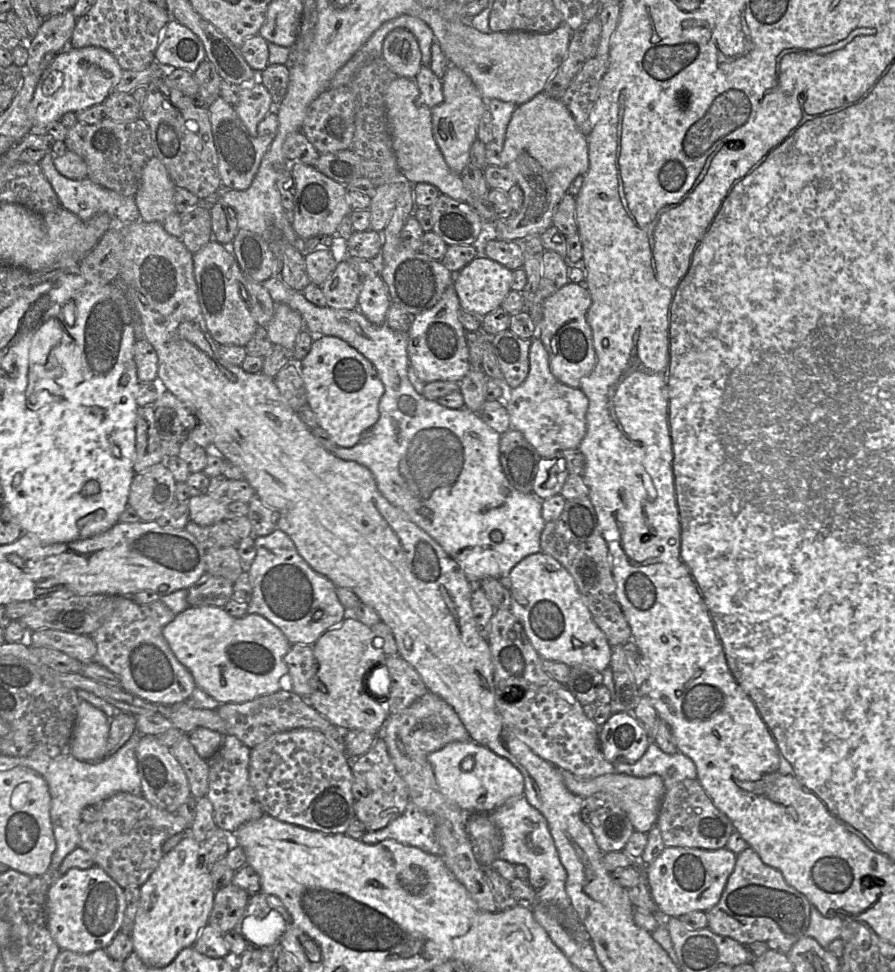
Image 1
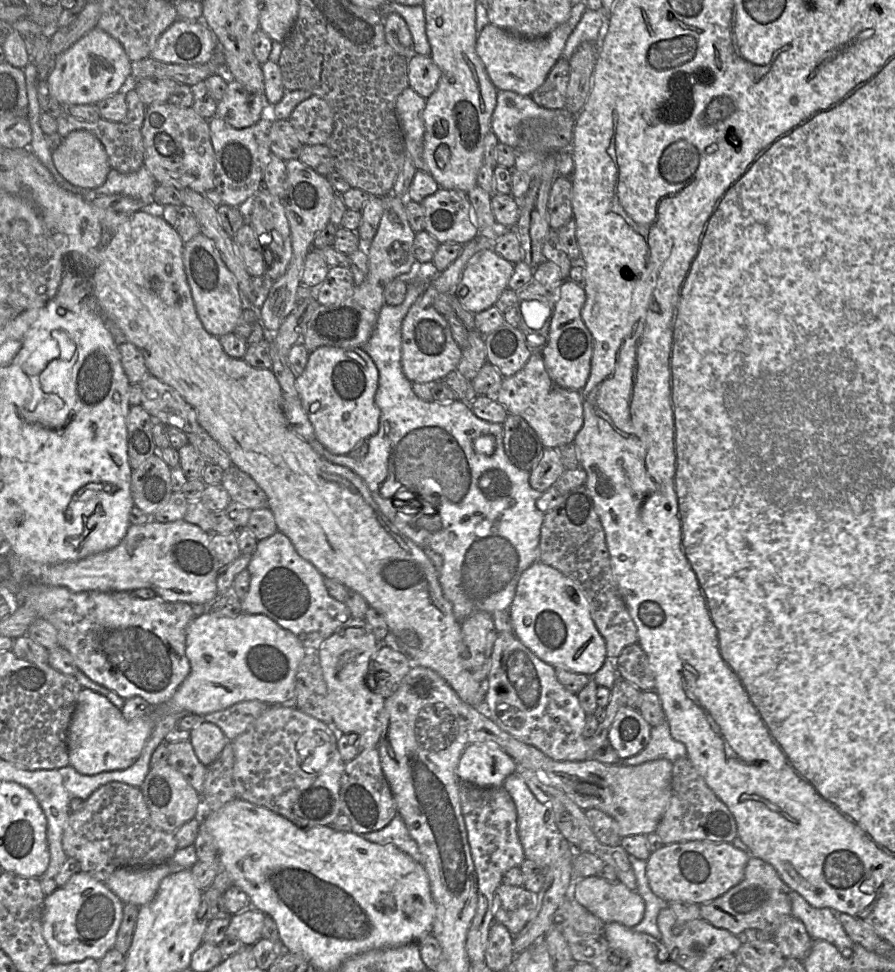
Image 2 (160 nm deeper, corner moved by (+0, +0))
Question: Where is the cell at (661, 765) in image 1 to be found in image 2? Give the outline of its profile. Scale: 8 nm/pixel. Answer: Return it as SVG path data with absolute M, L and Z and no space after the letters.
M663 722L651 727L651 738L642 751L621 762L635 766L647 761L666 759L673 763L684 757L687 757L685 745L671 736L668 723Z

